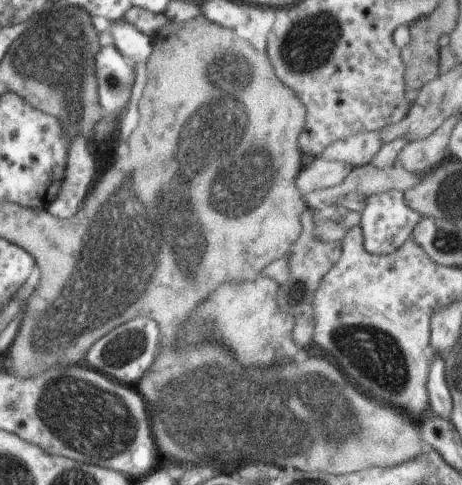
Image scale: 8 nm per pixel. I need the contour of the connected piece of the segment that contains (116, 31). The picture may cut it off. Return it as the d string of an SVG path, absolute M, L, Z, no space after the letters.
M125 18L112 22L107 31L111 34L119 52L121 52L131 66L147 64L147 60L149 60L149 56L153 52L150 36L143 34Z

